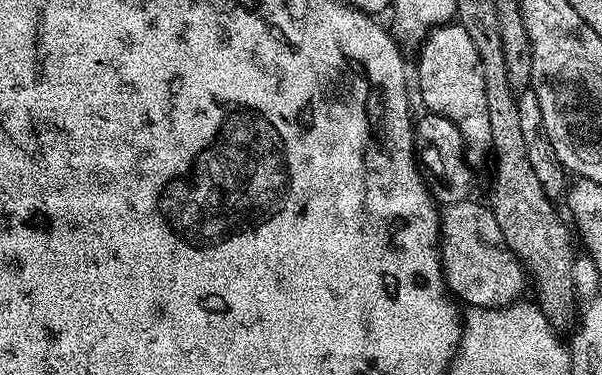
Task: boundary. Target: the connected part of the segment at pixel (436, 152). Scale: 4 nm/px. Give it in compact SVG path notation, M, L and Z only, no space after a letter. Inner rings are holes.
M432 113L422 116L413 128L413 153L417 156L425 185L438 204L464 203L472 196L469 194L473 191L474 168L467 158L463 137L447 117Z

